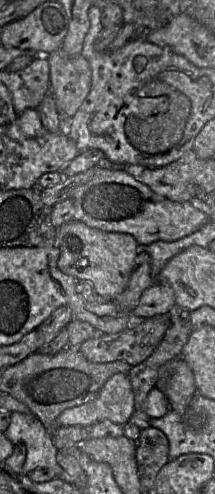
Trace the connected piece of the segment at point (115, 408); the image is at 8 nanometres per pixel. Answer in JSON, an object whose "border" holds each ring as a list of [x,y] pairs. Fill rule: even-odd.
{"border":[[[115,374],[104,383],[93,400],[64,410],[58,416],[56,426],[88,427],[98,420],[124,425],[133,413],[132,392],[125,374]]]}

